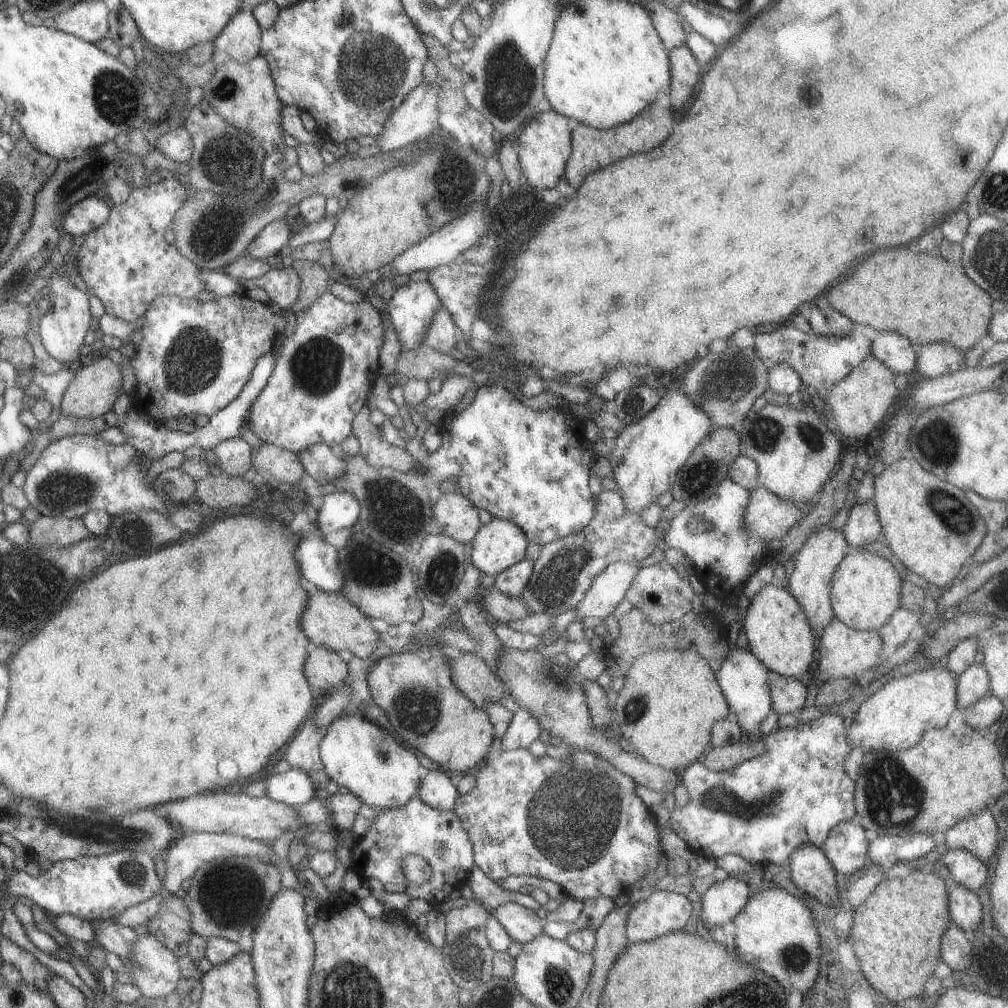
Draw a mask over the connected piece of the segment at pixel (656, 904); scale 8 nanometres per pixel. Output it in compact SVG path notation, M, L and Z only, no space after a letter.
M655 890L632 908L625 925L629 943L645 942L682 929L695 917L697 905L686 895Z

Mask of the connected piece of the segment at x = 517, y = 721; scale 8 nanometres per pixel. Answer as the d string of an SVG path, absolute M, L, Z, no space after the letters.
M520 706L513 714L511 724L504 734L501 750L528 748L534 740L539 738L541 731L540 722L534 716L534 712Z

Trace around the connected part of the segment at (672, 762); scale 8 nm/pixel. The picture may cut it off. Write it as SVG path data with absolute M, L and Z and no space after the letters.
M658 649L635 660L624 677L624 688L618 692L613 715L621 738L630 742L633 753L658 768L680 774L701 760L710 747L734 744L745 736L741 726L731 716L729 704L708 661L688 651Z

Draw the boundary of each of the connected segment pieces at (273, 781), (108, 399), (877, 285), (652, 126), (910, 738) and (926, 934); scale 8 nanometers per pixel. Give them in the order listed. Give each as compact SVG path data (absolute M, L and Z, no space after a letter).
M296 768L264 776L264 784L266 784L264 797L287 806L296 806L315 798L315 790L319 787L308 774Z
M97 357L94 364L83 366L80 372L72 378L68 388L62 394L61 414L88 419L97 419L113 410L114 404L122 391L122 374L118 364L112 362L109 357Z
M888 248L888 250L880 250L880 252L870 254L848 278L844 278L842 282L838 282L838 284L835 283L833 286L834 288L830 287L828 294L826 294L829 305L832 308L835 308L840 314L847 316L854 324L865 324L878 331L898 332L898 334L906 336L916 353L924 344L928 344L928 342L953 344L963 351L968 351L969 348L973 348L976 344L979 344L980 340L982 340L986 334L989 334L989 324L991 323L993 315L993 300L980 286L976 286L976 284L964 274L960 262L950 262L950 260L944 260L944 258L940 258L940 256L930 256L930 254L912 254L912 252L908 252L908 248Z
M655 101L643 112L640 112L639 116L612 129L601 130L580 123L572 130L572 150L565 170L568 183L572 188L578 188L590 172L600 170L628 154L648 152L648 150L660 146L672 132L674 125L672 116L675 114L676 112L672 108L664 108L662 104Z
M933 664L927 670L914 670L890 679L860 705L851 729L847 730L848 744L852 749L860 746L864 753L880 749L899 751L913 747L920 742L926 729L946 727L956 709L956 685L957 678L947 666L936 670Z
M928 868L912 869L904 878L884 878L867 897L862 904L852 909L854 924L850 934L845 937L852 944L856 959L860 961L860 974L884 1001L900 1004L912 997L927 998L926 982L934 976L941 962L940 938L948 930L948 924L951 924L943 878Z

